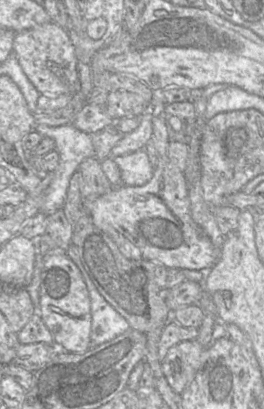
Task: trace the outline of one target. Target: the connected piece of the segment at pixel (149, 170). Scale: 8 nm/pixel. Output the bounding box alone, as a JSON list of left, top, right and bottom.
[113,150,154,186]

